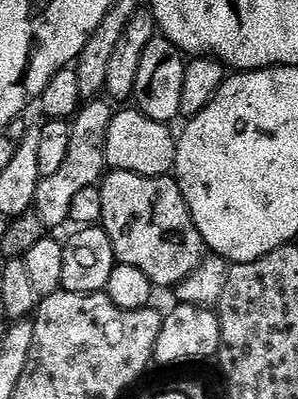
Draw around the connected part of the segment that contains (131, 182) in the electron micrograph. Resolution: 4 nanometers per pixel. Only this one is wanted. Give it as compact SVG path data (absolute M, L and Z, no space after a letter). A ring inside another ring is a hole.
M108 170L98 184L101 193L102 228L107 232L109 241L113 241L115 257L119 263L133 269L141 269L145 277L156 288L174 289L183 279L189 277L205 258L205 244L193 217L187 208L185 197L174 178L158 175L145 177L128 171Z

